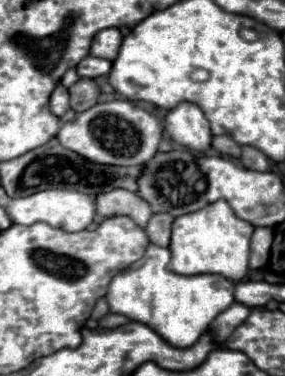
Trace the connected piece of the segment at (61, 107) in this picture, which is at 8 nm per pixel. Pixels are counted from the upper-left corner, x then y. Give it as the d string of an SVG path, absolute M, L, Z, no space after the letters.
M61 83L55 87L55 91L51 95L51 101L49 101L49 107L57 117L61 117L69 109L69 91L67 91L67 87L63 87Z

